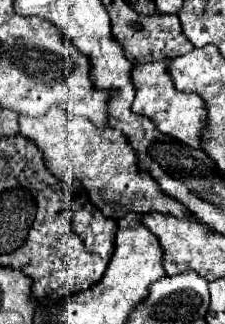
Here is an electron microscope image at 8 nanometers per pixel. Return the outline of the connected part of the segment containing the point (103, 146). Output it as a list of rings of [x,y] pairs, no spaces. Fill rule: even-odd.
[[[53,107],[43,117],[23,117],[19,115],[19,127],[21,135],[35,139],[35,143],[41,147],[47,167],[55,171],[61,179],[79,179],[85,185],[85,191],[91,199],[91,203],[101,209],[103,215],[121,219],[129,211],[133,213],[147,213],[147,211],[159,211],[173,215],[177,219],[189,219],[197,221],[197,217],[187,211],[185,205],[181,205],[171,195],[163,193],[157,183],[153,183],[153,177],[149,173],[141,173],[137,167],[137,153],[131,149],[127,137],[117,129],[105,129],[97,131],[97,127],[85,119],[69,115],[67,111],[61,111],[61,107]]]

